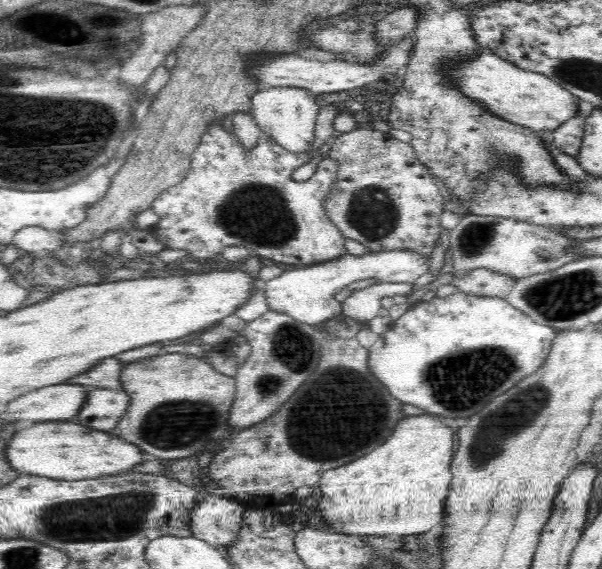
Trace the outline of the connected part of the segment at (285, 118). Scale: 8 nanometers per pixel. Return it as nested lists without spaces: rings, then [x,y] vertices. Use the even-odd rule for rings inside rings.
[[[269,88],[257,90],[252,96],[251,115],[263,131],[279,146],[289,152],[309,152],[315,140],[316,120],[319,107],[302,88]]]

